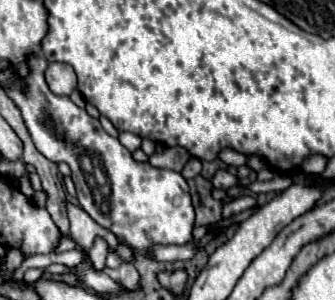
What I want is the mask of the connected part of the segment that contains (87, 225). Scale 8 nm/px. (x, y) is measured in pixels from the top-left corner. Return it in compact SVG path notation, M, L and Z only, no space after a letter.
M68 204L68 218L70 218L70 232L62 234L62 238L72 238L80 248L84 244L96 242L96 238L104 238L108 244L108 252L118 250L118 238L110 234L110 230L102 230L82 208Z

